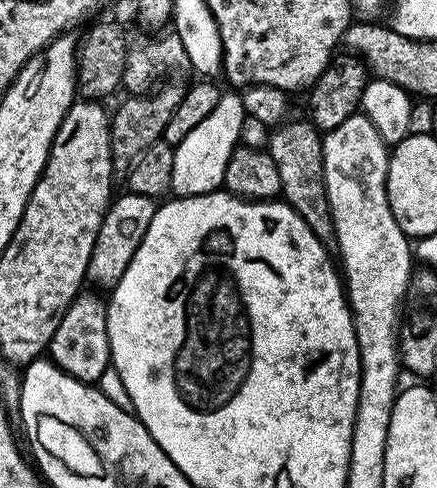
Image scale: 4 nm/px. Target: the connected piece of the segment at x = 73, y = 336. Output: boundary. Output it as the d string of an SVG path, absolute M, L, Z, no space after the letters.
M88 289L75 295L58 329L54 329L54 337L48 342L46 355L70 377L89 385L99 384L102 373L106 373L112 361L108 340L108 303L105 296L103 299Z

